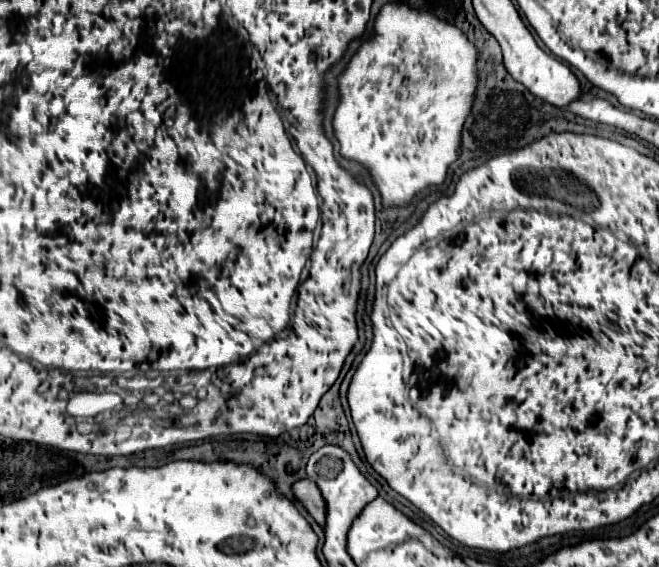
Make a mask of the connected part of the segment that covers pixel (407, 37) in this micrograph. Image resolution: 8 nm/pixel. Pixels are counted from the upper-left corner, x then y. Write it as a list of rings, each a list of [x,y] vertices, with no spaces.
[[[387,2],[385,6],[381,6],[381,10],[379,10],[379,14],[375,16],[375,22],[373,22],[373,34],[367,38],[365,44],[367,46],[361,46],[353,54],[353,58],[345,66],[345,72],[339,76],[339,106],[337,106],[335,116],[333,116],[333,130],[335,130],[335,138],[339,140],[339,146],[341,146],[341,150],[339,150],[341,156],[361,164],[369,172],[371,182],[375,184],[375,188],[381,194],[381,206],[383,208],[405,208],[405,206],[411,204],[413,196],[419,194],[423,188],[443,184],[445,176],[447,176],[447,168],[451,166],[451,162],[455,162],[459,158],[463,124],[465,124],[465,120],[469,118],[469,114],[473,110],[473,98],[475,98],[475,92],[477,92],[477,86],[479,86],[479,68],[477,68],[479,52],[477,52],[475,44],[469,42],[467,36],[457,26],[439,20],[429,10],[411,8],[405,2]]]

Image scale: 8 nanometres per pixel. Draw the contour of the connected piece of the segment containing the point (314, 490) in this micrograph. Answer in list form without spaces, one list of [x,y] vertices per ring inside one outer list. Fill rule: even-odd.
[[[299,480],[293,484],[293,492],[295,496],[301,500],[301,504],[309,510],[309,514],[321,524],[325,526],[325,516],[327,516],[327,504],[325,498],[319,490],[319,486],[311,480]]]

